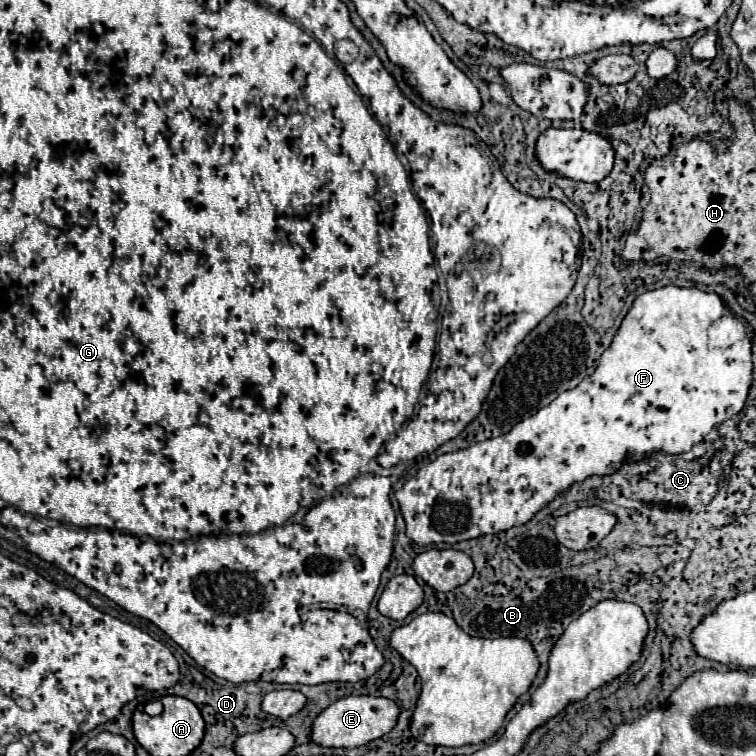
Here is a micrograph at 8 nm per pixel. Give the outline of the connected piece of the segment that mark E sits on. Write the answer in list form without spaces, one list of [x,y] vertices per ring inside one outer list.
[[[345,696],[317,716],[317,720],[313,722],[311,742],[321,744],[321,746],[331,746],[331,748],[363,746],[371,740],[377,740],[377,738],[389,734],[395,728],[397,718],[399,718],[399,706],[389,698]]]

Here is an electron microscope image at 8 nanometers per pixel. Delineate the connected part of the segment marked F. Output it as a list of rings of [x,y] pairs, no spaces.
[[[671,284],[639,294],[623,318],[611,346],[601,354],[595,372],[583,378],[579,386],[565,390],[549,406],[517,422],[507,434],[451,454],[441,454],[405,482],[395,496],[407,524],[407,536],[419,546],[429,546],[497,534],[527,524],[543,506],[567,492],[575,482],[583,482],[591,476],[615,474],[617,468],[611,464],[639,462],[651,452],[671,456],[689,452],[721,422],[735,418],[749,396],[753,380],[753,330],[727,348],[711,348],[709,344],[707,330],[713,322],[729,314],[733,312],[717,294],[703,292],[695,286],[679,288]]]

